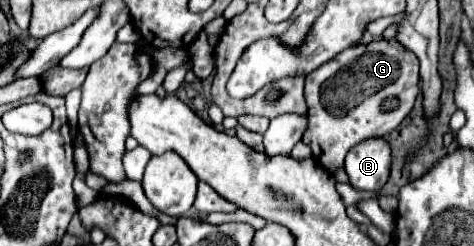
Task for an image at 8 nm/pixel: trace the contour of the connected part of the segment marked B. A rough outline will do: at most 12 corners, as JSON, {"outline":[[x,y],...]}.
{"outline":[[359,143],[345,157],[351,187],[381,191],[389,179],[391,147]]}

